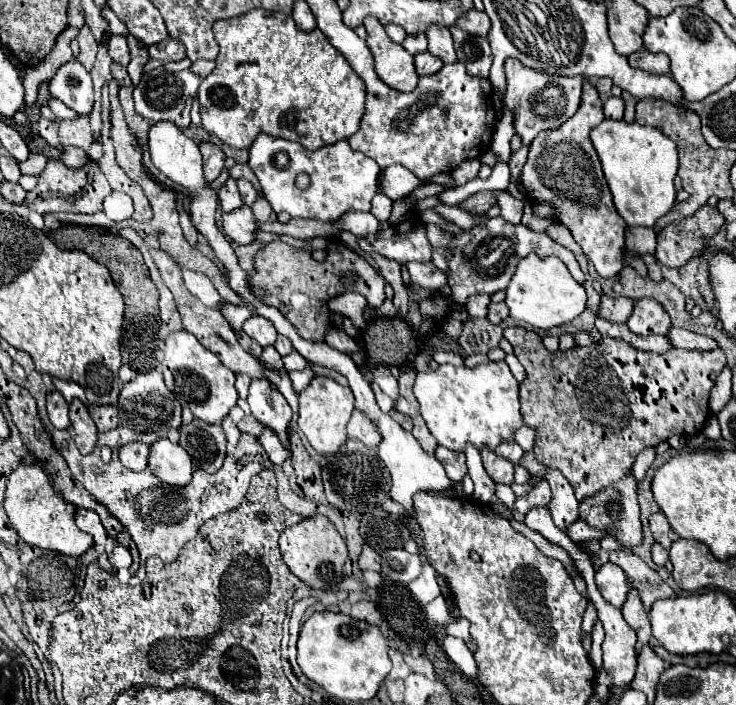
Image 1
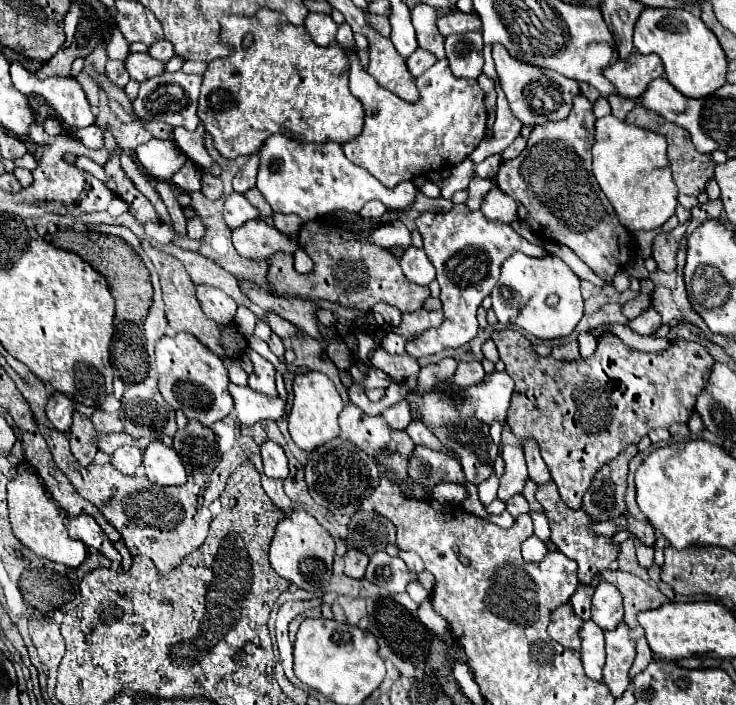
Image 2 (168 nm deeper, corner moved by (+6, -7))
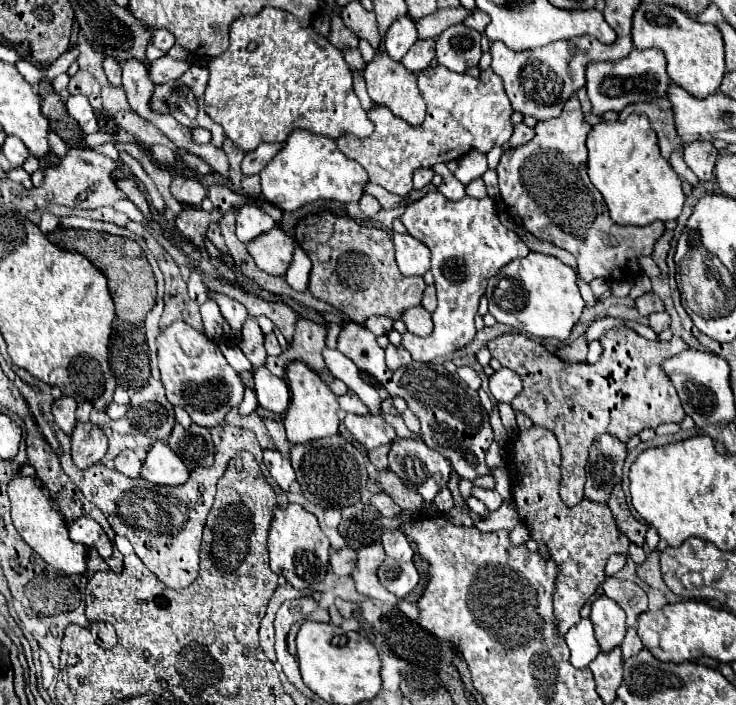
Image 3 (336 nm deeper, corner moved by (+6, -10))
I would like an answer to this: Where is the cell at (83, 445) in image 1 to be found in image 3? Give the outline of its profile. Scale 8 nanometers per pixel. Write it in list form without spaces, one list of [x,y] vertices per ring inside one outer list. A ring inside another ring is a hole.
[[[78,421],[72,433],[72,459],[80,469],[88,469],[98,463],[108,451],[104,431],[94,423]]]

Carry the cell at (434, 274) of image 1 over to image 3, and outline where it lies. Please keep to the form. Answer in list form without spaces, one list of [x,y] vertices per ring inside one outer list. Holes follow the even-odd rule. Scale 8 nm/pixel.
[[[394,235],[396,247],[396,263],[406,277],[424,275],[430,271],[430,251],[424,243],[414,239],[412,235]]]

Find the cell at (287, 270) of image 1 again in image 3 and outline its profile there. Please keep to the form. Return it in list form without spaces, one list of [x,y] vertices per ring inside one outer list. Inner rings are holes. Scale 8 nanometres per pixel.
[[[318,213],[308,215],[296,225],[296,241],[306,251],[306,255],[312,261],[312,273],[308,291],[318,297],[320,301],[326,301],[346,313],[352,321],[364,323],[372,315],[386,315],[390,319],[398,319],[400,313],[408,307],[416,307],[422,301],[422,293],[426,289],[426,283],[422,277],[404,277],[394,261],[394,245],[392,237],[376,227],[358,225],[356,221],[348,217],[336,217],[332,213]]]

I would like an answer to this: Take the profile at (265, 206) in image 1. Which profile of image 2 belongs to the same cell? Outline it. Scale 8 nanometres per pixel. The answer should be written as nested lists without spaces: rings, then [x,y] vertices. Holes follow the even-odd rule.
[[[250,188],[248,192],[244,192],[244,196],[246,196],[246,200],[254,206],[254,208],[258,208],[260,212],[264,212],[264,216],[272,216],[272,208],[268,208],[268,202],[264,200],[264,196],[260,194],[260,190],[258,188]]]

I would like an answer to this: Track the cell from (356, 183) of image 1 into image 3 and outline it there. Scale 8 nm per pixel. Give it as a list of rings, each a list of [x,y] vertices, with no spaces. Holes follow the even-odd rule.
[[[296,129],[288,135],[284,147],[276,153],[276,157],[264,167],[260,173],[262,181],[262,197],[282,209],[296,211],[314,201],[338,201],[338,203],[358,203],[364,195],[368,173],[360,163],[348,159],[338,147],[336,141],[320,135],[312,135],[308,131]]]

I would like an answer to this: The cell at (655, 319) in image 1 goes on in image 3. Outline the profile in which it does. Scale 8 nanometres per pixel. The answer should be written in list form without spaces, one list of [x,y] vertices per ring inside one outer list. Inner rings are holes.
[[[662,311],[662,313],[652,313],[652,315],[648,317],[648,325],[650,325],[656,333],[660,333],[660,331],[668,329],[668,325],[670,325],[670,315],[668,315],[666,311]]]

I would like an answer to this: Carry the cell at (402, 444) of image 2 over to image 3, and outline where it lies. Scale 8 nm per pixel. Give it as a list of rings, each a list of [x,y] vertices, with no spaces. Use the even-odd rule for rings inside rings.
[[[380,445],[376,451],[368,453],[368,461],[378,469],[388,469],[388,451],[390,445]]]

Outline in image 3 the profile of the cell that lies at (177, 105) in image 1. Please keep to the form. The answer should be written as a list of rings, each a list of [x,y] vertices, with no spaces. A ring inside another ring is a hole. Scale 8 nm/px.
[[[192,65],[180,79],[162,83],[162,85],[158,85],[158,89],[154,89],[152,99],[150,99],[150,109],[156,111],[156,113],[172,115],[184,127],[194,127],[196,125],[196,127],[210,129],[212,131],[212,145],[220,147],[222,141],[224,141],[224,131],[222,131],[222,127],[218,123],[210,121],[208,115],[204,113],[204,89],[206,89],[206,83],[208,83],[208,69]]]

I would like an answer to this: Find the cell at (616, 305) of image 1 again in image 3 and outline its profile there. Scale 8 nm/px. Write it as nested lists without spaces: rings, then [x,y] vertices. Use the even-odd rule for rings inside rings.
[[[648,291],[648,293],[644,293],[644,295],[640,295],[636,299],[636,309],[638,309],[640,315],[648,317],[650,313],[654,313],[652,309],[664,309],[664,303],[662,303],[662,299],[658,295],[654,295],[652,291]]]

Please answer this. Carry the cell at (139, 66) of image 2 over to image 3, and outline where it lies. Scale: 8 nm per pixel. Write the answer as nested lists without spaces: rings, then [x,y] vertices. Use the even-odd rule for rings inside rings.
[[[164,55],[164,57],[156,59],[156,61],[150,61],[148,77],[152,79],[152,83],[160,85],[160,83],[166,83],[170,79],[178,79],[188,67],[190,67],[190,63],[186,63],[186,61],[174,61],[168,55]]]

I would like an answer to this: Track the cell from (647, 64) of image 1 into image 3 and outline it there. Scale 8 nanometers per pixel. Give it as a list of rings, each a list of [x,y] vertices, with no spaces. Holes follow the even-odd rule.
[[[632,49],[626,59],[620,61],[596,61],[586,67],[586,89],[592,101],[592,113],[602,115],[606,111],[624,111],[624,107],[658,99],[666,95],[670,79],[666,75],[666,59],[660,49]]]

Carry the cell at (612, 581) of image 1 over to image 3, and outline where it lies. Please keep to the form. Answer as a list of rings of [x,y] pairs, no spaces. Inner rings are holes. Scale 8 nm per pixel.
[[[606,595],[598,597],[592,603],[590,621],[594,623],[596,639],[602,651],[610,651],[622,643],[626,635],[626,623],[624,623],[626,619],[624,619],[624,611],[620,611],[620,605],[612,603],[612,599],[608,599]]]

